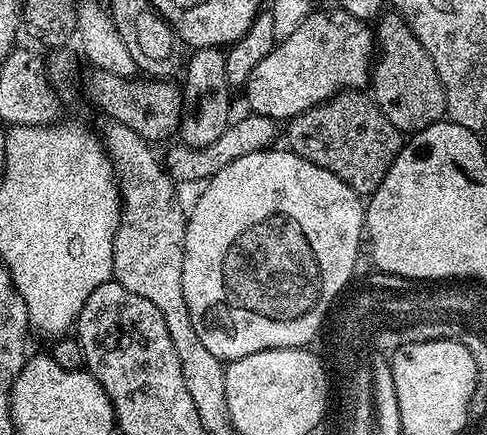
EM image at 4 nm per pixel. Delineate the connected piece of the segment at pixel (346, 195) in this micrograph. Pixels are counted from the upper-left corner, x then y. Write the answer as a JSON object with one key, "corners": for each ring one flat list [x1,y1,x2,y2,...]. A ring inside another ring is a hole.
{"corners":[[276,149,255,150,250,152,250,156,241,156,240,159,226,164,226,168,222,168,214,177,203,183,204,191,201,192,200,199,190,206,186,214,188,223,182,260,182,296,186,296,186,308,190,308,190,324,194,324,194,332,198,332,198,337,202,339,202,344,206,344,207,350,214,352,214,356,218,356,225,363,274,348,307,347,308,341,319,332,320,325,321,330,325,325,330,307,339,299,340,293,350,285,357,273,356,260,360,256,360,246,362,250,362,239,366,234,366,206,361,195,354,193,342,180,338,180,334,172,326,172,326,168,310,164,310,160,298,156,290,149]]}

